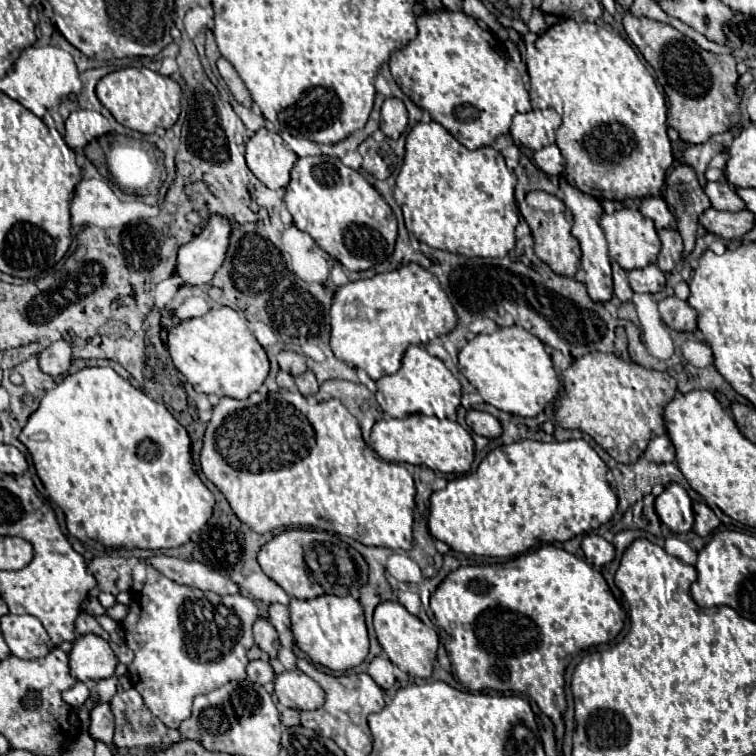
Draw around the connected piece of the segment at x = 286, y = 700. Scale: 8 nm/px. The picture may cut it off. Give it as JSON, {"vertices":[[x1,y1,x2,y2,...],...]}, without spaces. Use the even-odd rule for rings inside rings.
{"vertices":[[300,669,284,671,276,675,276,697,284,707,306,711,318,709,324,703,322,687]]}

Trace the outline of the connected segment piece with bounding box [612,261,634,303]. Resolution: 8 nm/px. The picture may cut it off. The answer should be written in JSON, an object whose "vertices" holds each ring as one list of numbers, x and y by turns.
{"vertices":[[612,261,612,277,614,277,614,295,624,303,624,301,630,301,634,291,630,289,628,285,628,277,626,277,626,271,616,263]]}

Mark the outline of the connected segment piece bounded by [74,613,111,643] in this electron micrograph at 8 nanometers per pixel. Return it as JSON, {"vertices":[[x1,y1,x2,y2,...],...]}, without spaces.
{"vertices":[[80,613,78,615,78,619,74,621,74,633,80,637,80,635,84,635,84,633,96,633,96,635,101,636,109,643,111,643,110,636,98,623,96,623,96,619,92,617,92,615,88,615,88,613]]}

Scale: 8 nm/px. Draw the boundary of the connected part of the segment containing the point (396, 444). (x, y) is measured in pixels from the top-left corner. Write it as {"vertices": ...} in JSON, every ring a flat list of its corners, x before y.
{"vertices":[[410,415,406,419,380,419,372,427,370,447,384,459,392,463,412,463,426,465,432,471,456,473,462,475,470,471,474,461,474,441,470,433,454,421,428,417,428,415]]}

